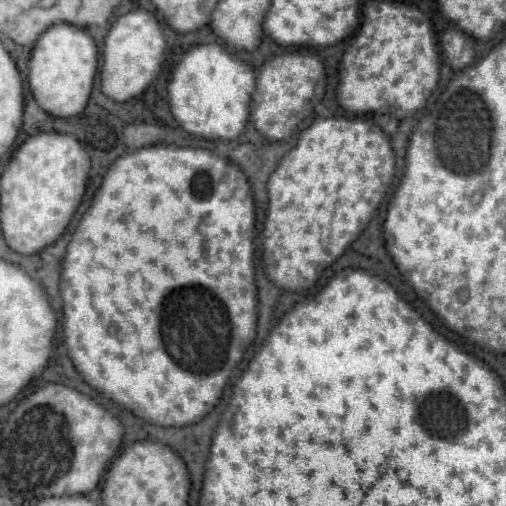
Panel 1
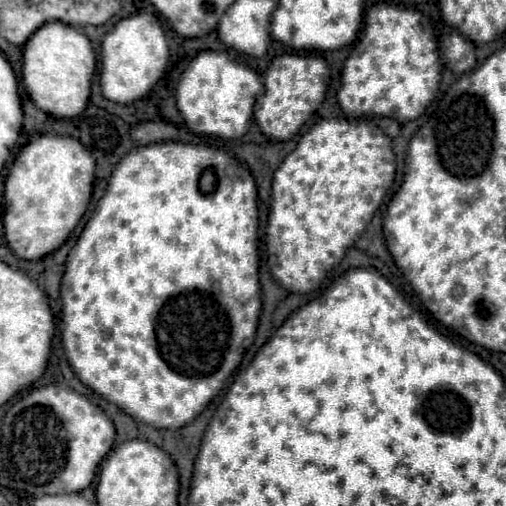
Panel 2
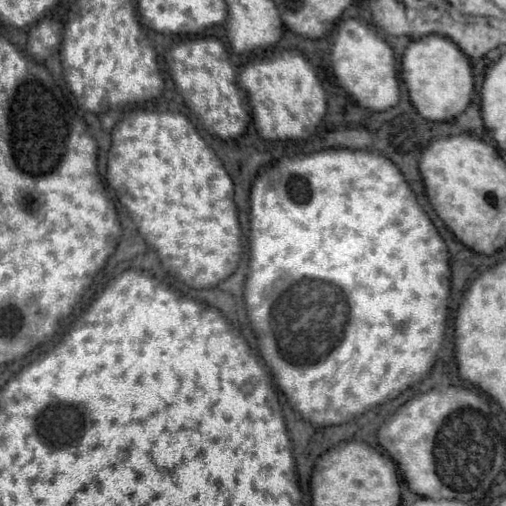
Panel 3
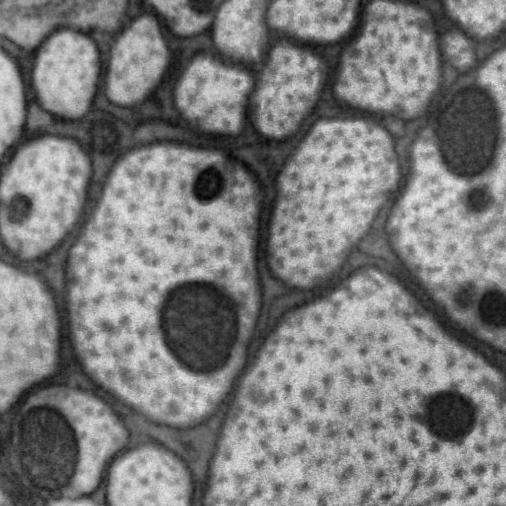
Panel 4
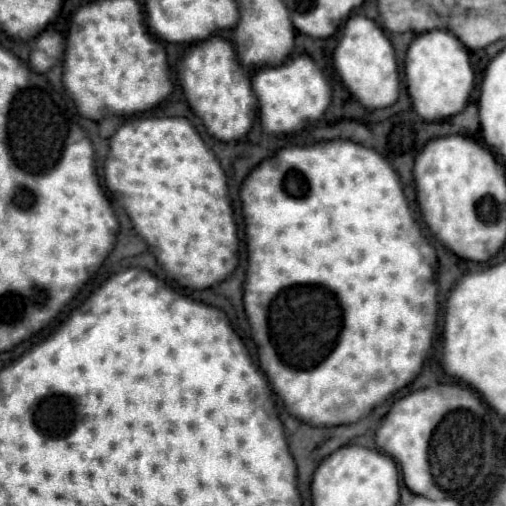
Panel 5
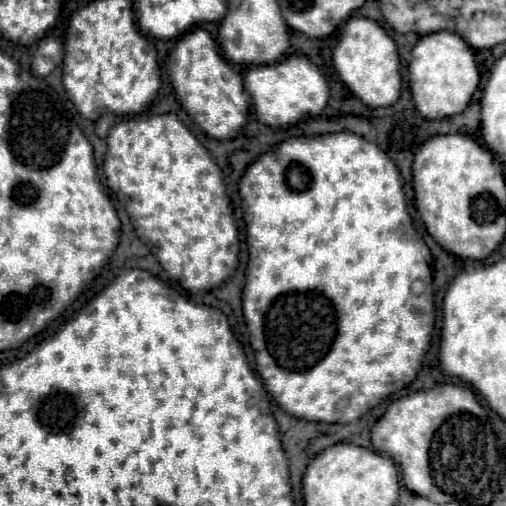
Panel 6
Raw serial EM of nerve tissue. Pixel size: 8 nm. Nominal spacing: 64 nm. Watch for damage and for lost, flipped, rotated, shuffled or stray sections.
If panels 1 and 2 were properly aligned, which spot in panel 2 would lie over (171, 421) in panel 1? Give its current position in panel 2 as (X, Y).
(161, 421)

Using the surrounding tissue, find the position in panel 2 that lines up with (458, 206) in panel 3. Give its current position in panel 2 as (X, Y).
(60, 215)

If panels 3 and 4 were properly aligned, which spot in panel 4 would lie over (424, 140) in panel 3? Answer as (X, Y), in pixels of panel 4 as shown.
(83, 139)

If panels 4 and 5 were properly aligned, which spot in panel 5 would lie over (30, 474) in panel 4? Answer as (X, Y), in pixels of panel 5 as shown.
(475, 474)

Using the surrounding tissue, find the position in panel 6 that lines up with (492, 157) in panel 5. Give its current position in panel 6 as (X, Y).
(491, 154)

